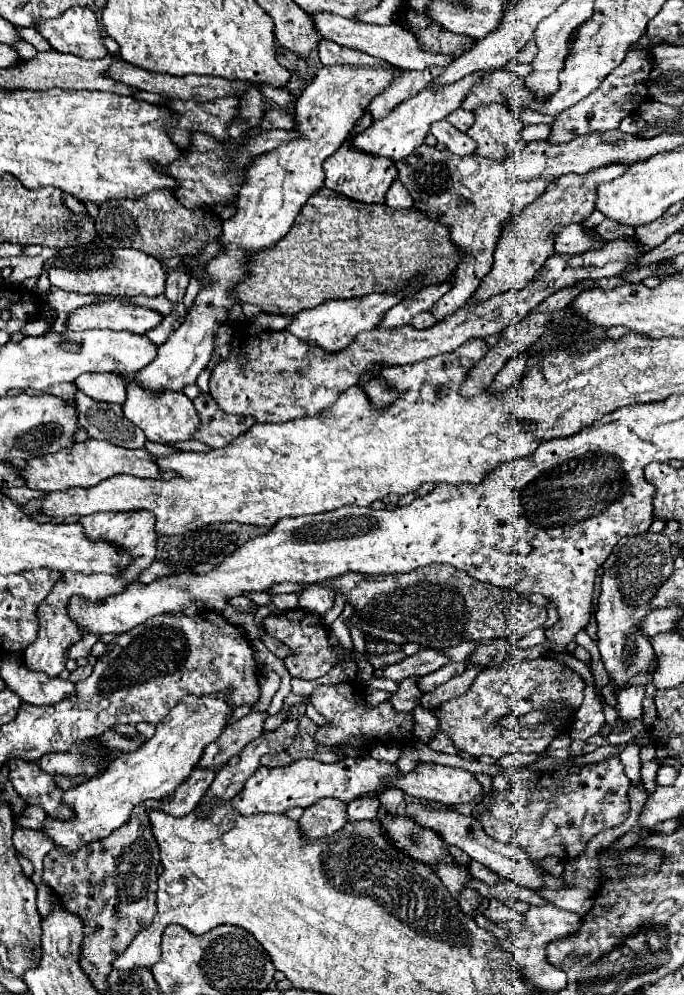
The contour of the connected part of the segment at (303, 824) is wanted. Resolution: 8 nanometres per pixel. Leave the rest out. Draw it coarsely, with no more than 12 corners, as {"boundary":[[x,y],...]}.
{"boundary":[[322,798],[298,820],[306,840],[332,836],[346,824],[346,804]]}

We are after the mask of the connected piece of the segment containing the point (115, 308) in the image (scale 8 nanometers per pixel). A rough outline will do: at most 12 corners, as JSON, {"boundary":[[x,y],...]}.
{"boundary":[[126,300],[70,312],[68,330],[144,334],[164,316]]}

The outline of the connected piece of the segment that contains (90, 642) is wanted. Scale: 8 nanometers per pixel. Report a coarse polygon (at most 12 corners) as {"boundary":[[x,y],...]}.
{"boundary":[[84,636],[70,648],[70,658],[88,658],[98,636]]}

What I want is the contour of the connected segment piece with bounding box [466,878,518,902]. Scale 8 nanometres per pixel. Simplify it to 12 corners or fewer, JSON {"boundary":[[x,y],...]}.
{"boundary":[[470,878],[466,888],[500,902],[515,898],[518,887],[508,880],[494,886]]}

